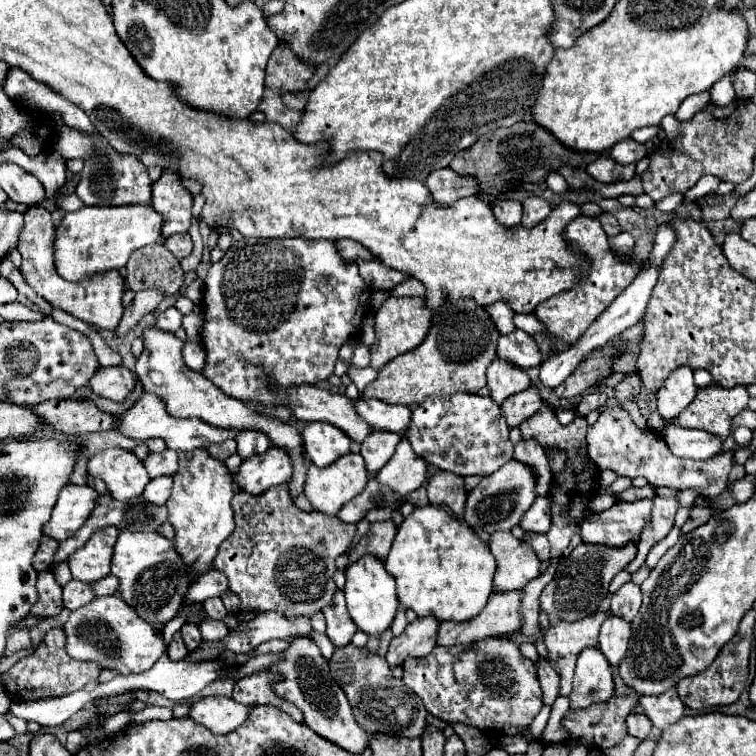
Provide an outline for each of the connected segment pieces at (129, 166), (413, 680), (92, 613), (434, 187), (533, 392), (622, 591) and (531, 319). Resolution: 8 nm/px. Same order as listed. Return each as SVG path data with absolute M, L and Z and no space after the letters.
M62 127L52 141L52 149L68 159L84 159L84 169L80 173L82 177L76 187L76 195L86 205L150 205L152 183L146 167L140 165L136 157L116 153L100 135L86 135L78 129Z
M492 637L492 641L478 641L454 659L448 649L436 647L436 655L408 659L402 681L424 701L428 713L434 717L448 723L464 723L500 737L526 729L542 709L536 665L510 639Z
M120 595L96 597L92 603L72 611L64 625L64 633L70 657L94 661L100 669L116 669L120 675L144 673L166 653L162 631L138 617L138 613L122 601Z
M450 167L430 173L426 179L426 185L428 185L434 201L442 203L442 205L450 205L458 199L476 195L476 181L472 181L472 177L456 175Z
M530 387L518 395L512 395L504 401L504 405L500 405L500 409L506 417L506 423L510 427L518 427L524 419L532 417L540 407L542 407L542 399L540 399L536 387Z
M626 583L612 595L610 613L624 621L632 621L640 609L640 605L642 605L640 587L636 583Z
M530 313L530 315L514 315L514 325L516 325L516 329L526 331L528 335L544 331L544 327L538 323L538 319L536 319L534 313Z

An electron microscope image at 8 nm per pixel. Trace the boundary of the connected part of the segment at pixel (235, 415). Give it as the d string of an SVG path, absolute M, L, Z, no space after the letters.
M148 327L142 333L142 337L144 337L144 351L136 359L136 377L142 383L146 393L152 393L158 399L162 399L166 403L166 411L172 417L196 417L218 429L244 429L244 431L248 429L248 431L264 433L274 447L284 449L292 457L294 473L292 473L292 479L286 483L290 497L294 499L304 491L308 467L306 467L306 459L302 457L302 451L300 451L302 437L294 425L284 423L274 417L268 417L268 415L262 415L258 411L252 411L246 403L228 397L220 387L216 387L212 381L208 381L202 373L188 369L182 359L184 341L180 341L172 333L160 333L158 329Z

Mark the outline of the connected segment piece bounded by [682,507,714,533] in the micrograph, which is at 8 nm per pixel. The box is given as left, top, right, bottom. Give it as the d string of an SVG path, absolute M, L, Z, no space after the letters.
M692 507L692 513L690 513L690 519L682 525L682 533L690 533L694 531L696 527L704 525L710 517L712 517L712 509L706 509L706 507Z

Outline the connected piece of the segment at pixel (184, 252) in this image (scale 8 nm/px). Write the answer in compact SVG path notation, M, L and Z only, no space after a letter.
M180 233L180 235L172 235L164 241L164 245L178 257L178 259L184 259L190 255L192 251L192 239L188 233Z

